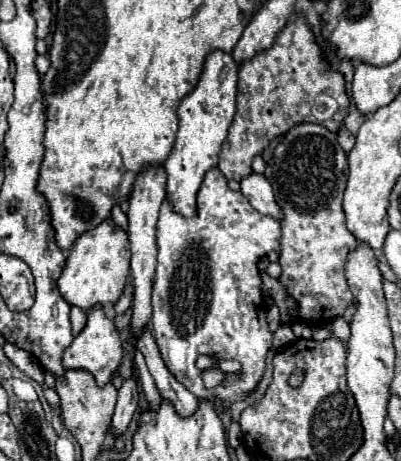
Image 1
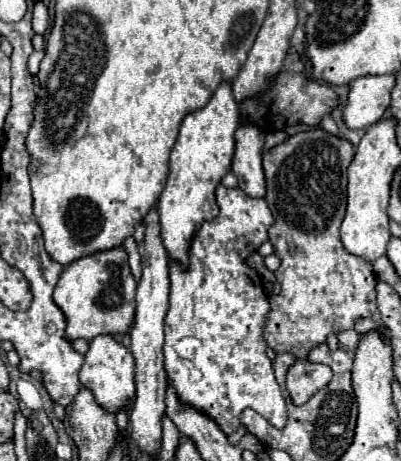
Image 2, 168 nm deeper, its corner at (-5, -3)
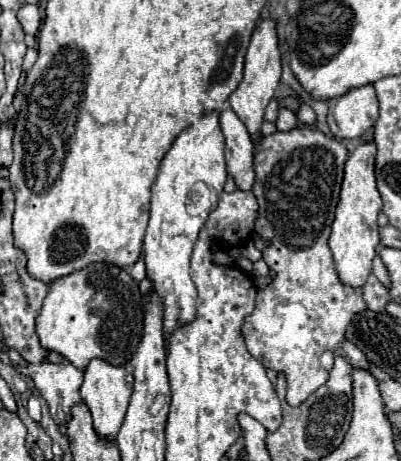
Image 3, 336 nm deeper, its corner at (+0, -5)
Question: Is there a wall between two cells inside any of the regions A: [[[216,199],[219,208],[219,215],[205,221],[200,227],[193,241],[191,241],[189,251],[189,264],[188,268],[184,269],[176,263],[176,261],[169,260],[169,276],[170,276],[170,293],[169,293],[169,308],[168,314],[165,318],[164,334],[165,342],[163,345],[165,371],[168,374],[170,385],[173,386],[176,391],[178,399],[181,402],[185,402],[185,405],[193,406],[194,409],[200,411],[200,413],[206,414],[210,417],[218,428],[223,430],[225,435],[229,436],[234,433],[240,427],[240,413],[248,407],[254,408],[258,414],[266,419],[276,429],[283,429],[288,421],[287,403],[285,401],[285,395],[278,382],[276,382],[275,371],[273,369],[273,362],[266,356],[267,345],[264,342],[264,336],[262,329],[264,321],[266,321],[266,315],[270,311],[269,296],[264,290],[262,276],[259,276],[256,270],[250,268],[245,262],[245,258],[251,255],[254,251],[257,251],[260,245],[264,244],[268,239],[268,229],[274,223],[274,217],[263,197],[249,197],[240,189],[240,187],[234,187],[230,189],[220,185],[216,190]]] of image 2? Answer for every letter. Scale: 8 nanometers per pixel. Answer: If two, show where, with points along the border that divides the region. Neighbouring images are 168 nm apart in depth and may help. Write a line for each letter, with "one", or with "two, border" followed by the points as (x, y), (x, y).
A: one

